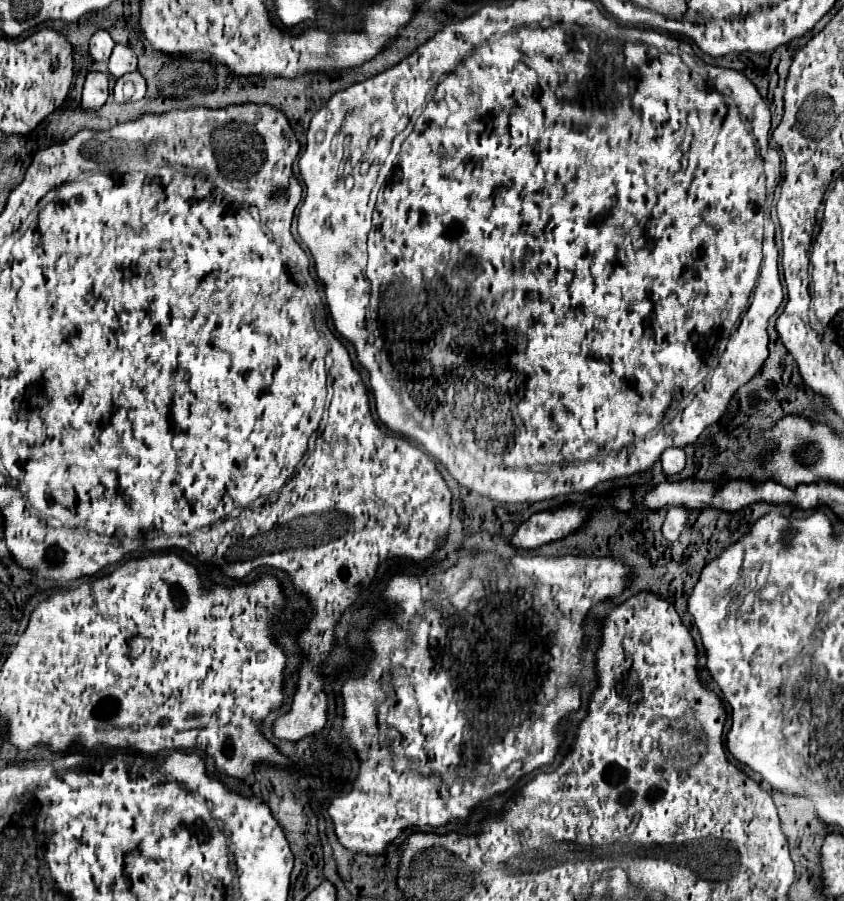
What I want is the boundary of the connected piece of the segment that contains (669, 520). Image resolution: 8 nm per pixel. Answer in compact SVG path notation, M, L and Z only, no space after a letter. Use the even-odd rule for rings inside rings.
M670 507L668 509L666 521L662 525L662 535L666 537L666 541L676 541L678 539L678 535L684 529L690 513L692 511L690 509L684 509L684 507Z

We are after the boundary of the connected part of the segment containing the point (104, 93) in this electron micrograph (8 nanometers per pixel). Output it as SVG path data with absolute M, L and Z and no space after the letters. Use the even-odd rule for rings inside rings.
M90 71L84 81L82 107L100 109L108 99L108 77L98 71Z

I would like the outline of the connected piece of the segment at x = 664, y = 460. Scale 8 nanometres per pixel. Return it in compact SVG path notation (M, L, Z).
M666 449L660 455L660 463L662 463L662 469L664 469L666 475L676 475L684 469L686 455L684 455L682 449Z

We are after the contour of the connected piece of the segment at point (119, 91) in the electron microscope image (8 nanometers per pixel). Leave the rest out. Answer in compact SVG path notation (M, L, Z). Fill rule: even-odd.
M138 71L122 75L114 85L114 99L118 103L140 101L144 95L146 95L146 81Z

